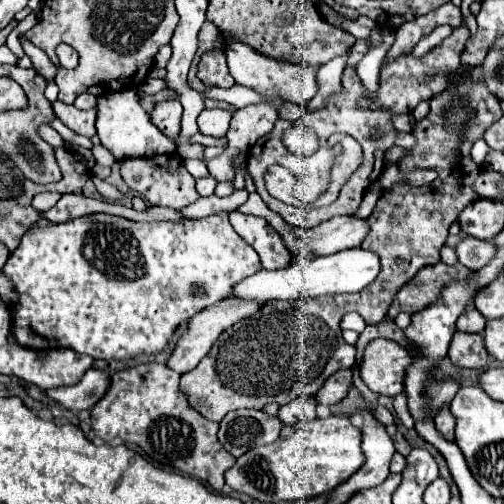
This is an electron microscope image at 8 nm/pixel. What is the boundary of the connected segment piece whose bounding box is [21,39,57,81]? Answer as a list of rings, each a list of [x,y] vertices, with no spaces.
[[[21,39],[21,45],[23,45],[27,57],[33,61],[33,69],[35,69],[41,77],[45,77],[47,81],[51,81],[51,79],[57,75],[57,67],[49,61],[49,57],[47,57],[41,49],[31,47],[31,43],[25,41],[25,39]]]

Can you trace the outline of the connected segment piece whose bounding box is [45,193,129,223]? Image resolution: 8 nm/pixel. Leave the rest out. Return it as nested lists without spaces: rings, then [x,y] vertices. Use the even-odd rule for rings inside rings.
[[[63,195],[55,207],[51,207],[45,213],[45,219],[49,221],[69,221],[69,219],[77,219],[83,215],[91,215],[91,213],[111,213],[111,215],[123,215],[129,217],[129,207],[125,205],[117,205],[117,203],[107,203],[101,199],[91,199],[91,197],[83,197],[83,195]]]

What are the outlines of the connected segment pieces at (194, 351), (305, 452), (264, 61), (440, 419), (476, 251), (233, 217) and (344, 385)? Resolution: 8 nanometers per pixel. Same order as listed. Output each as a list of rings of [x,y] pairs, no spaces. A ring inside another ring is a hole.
[[[223,299],[221,303],[215,303],[213,307],[207,307],[205,311],[201,311],[201,315],[195,315],[193,321],[189,321],[189,331],[179,339],[173,355],[169,357],[167,365],[171,369],[175,369],[177,373],[187,373],[193,367],[197,367],[197,363],[209,353],[209,349],[213,347],[213,343],[217,341],[217,337],[231,325],[235,325],[237,321],[257,313],[261,309],[261,305],[257,301],[249,301],[249,299]]]
[[[331,415],[327,419],[313,419],[285,427],[271,445],[261,445],[241,455],[225,473],[225,481],[231,489],[247,493],[261,503],[301,501],[331,493],[335,487],[355,475],[363,461],[361,429],[355,427],[349,417]]]
[[[235,37],[225,43],[225,55],[229,55],[229,69],[235,83],[239,85],[253,87],[267,97],[281,97],[283,101],[295,101],[299,105],[307,105],[315,97],[315,91],[317,91],[315,71],[311,73],[307,67],[267,57]]]
[[[445,407],[445,411],[441,411],[441,415],[435,417],[435,429],[437,429],[447,441],[455,441],[455,435],[453,435],[455,419],[449,415],[449,407]]]
[[[467,237],[465,241],[457,245],[455,251],[457,251],[461,265],[469,267],[471,271],[479,271],[495,257],[497,245],[493,241],[481,241],[481,239]]]
[[[233,211],[229,213],[229,221],[233,229],[257,251],[265,269],[285,269],[291,263],[291,253],[281,235],[263,217]]]
[[[351,369],[337,371],[337,375],[331,375],[325,381],[325,387],[321,387],[321,391],[317,391],[315,397],[321,405],[335,405],[335,403],[339,403],[341,399],[347,397],[351,385],[353,385]]]

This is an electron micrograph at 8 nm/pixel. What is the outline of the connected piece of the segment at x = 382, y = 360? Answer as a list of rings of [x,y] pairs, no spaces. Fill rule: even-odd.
[[[373,339],[365,347],[361,379],[371,391],[395,397],[405,391],[405,373],[411,363],[411,353],[397,341]]]

